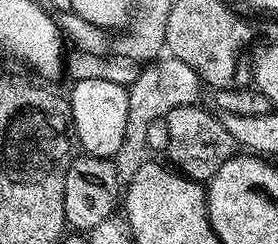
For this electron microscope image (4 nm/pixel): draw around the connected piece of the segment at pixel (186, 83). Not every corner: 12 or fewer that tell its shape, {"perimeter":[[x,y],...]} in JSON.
{"perimeter":[[177,57],[128,86],[127,135],[111,158],[122,179],[147,159],[145,132],[193,105],[203,82]]}

